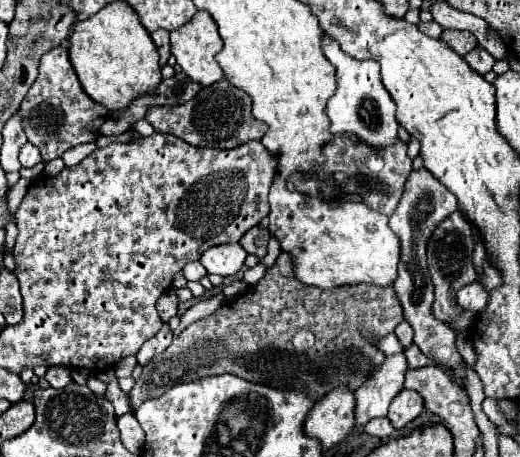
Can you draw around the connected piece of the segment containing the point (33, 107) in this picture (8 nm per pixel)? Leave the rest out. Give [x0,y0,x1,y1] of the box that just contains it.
[20,44,110,162]

